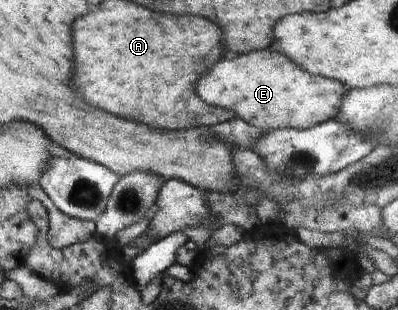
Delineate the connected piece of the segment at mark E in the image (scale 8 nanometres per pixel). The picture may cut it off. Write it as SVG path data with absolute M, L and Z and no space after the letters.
M271 47L221 59L209 73L196 80L195 88L207 104L236 112L237 118L264 131L281 128L303 130L335 119L340 114L344 95L348 92L344 84L301 70L287 55L279 54L277 49Z

